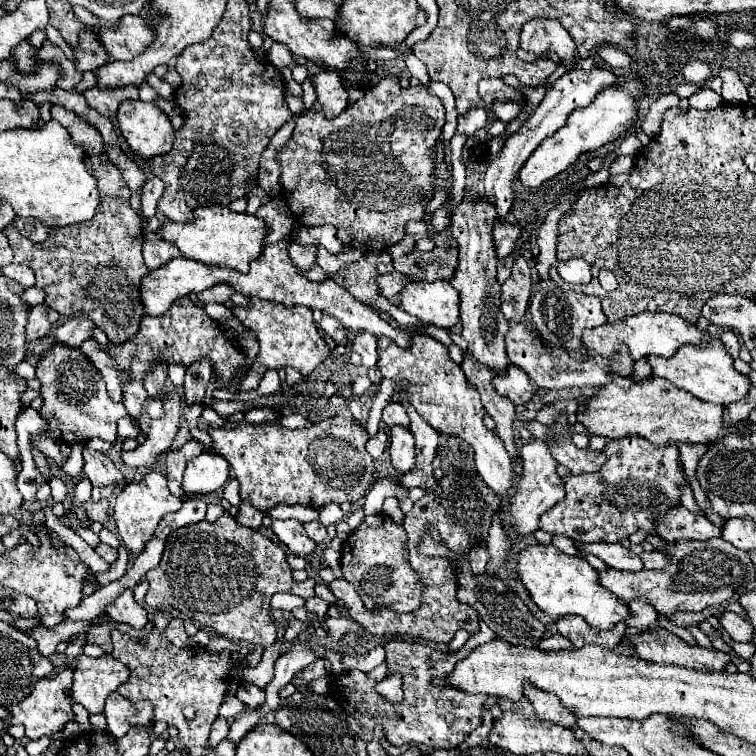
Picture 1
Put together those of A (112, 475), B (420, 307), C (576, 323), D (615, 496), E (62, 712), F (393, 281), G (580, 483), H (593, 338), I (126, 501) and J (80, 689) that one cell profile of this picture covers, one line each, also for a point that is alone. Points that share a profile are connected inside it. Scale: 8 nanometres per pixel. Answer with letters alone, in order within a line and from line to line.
A
B
C
D G
E
F
H
I
J

